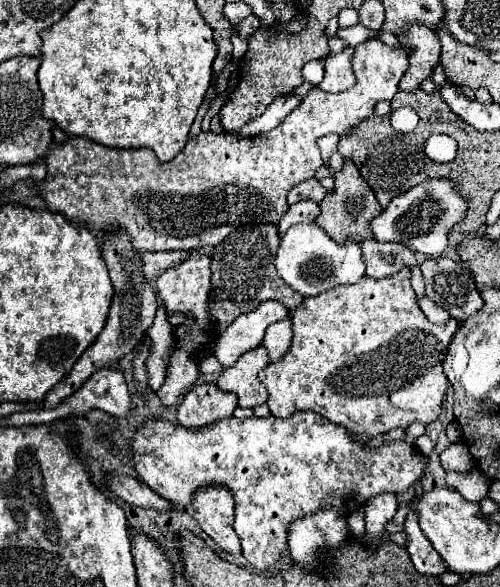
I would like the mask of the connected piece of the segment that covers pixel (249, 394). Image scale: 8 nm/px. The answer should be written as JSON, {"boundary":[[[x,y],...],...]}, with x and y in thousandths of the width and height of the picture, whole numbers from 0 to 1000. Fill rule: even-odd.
{"boundary":[[[524,588],[488,601],[472,622],[448,629],[436,642],[436,663],[472,670],[480,693],[512,693],[532,687],[536,666],[516,649],[516,632],[540,618],[536,601]]]}

